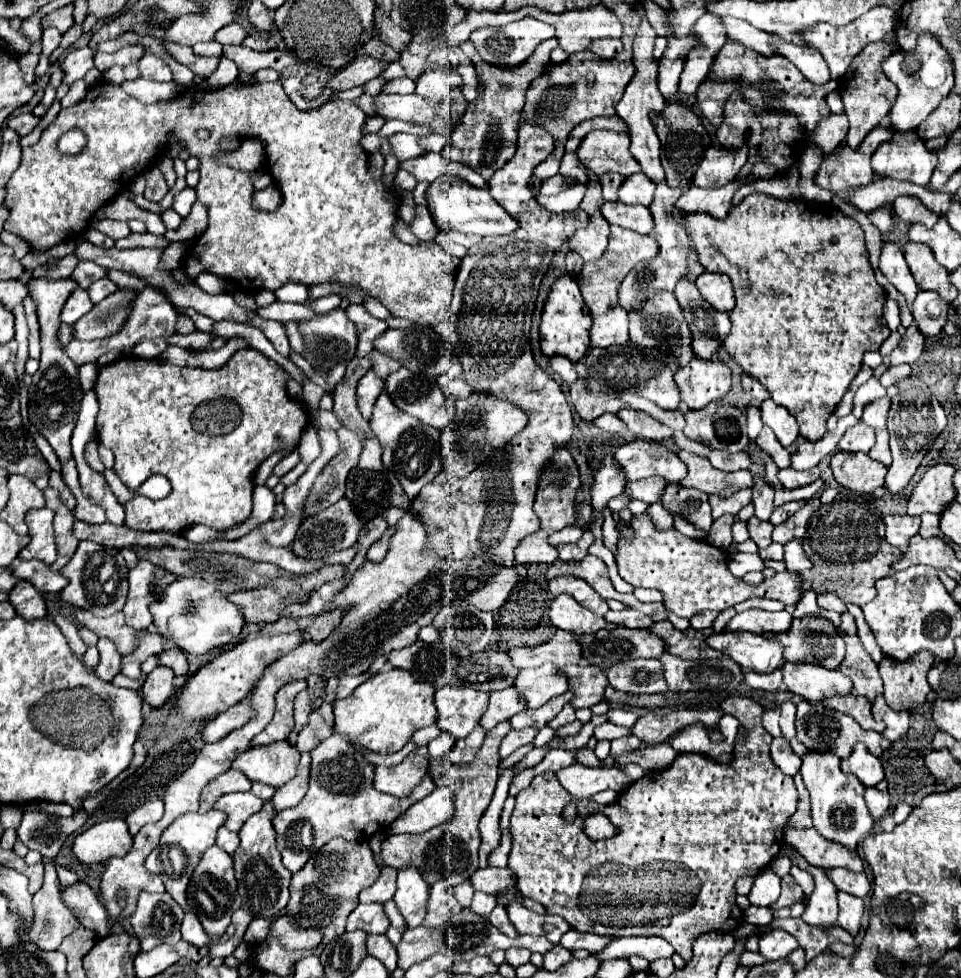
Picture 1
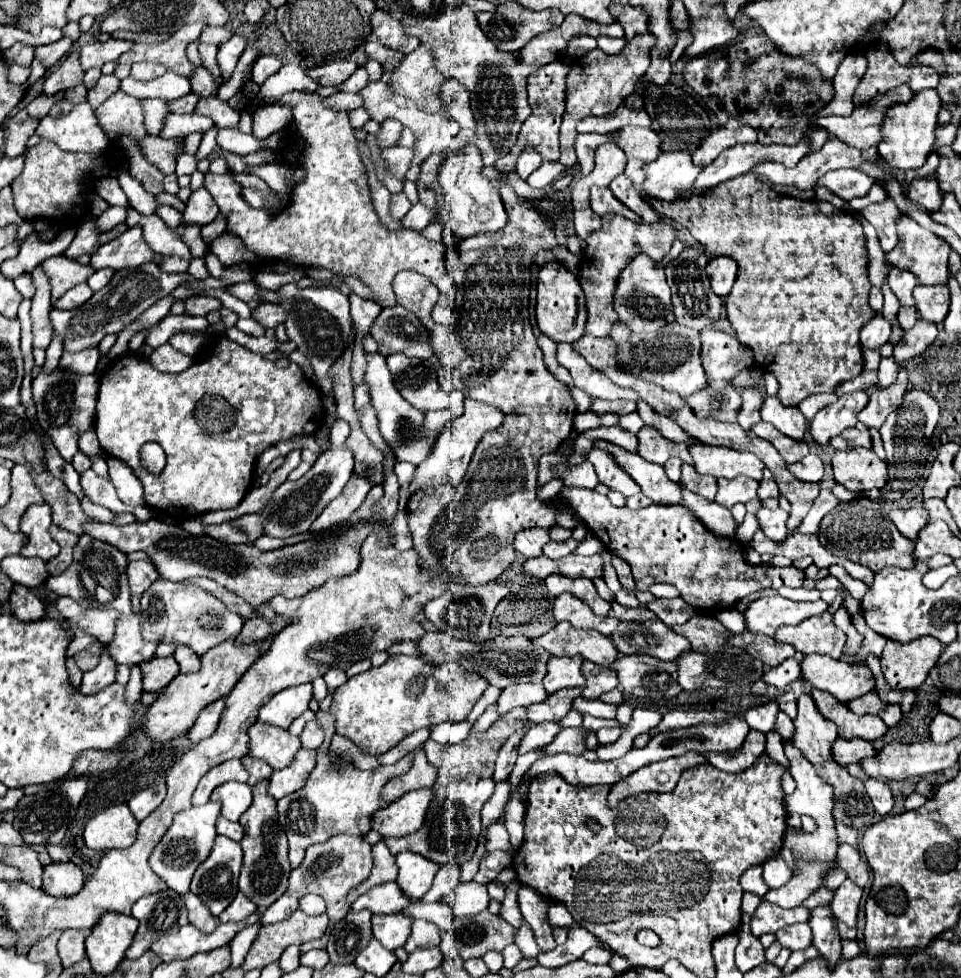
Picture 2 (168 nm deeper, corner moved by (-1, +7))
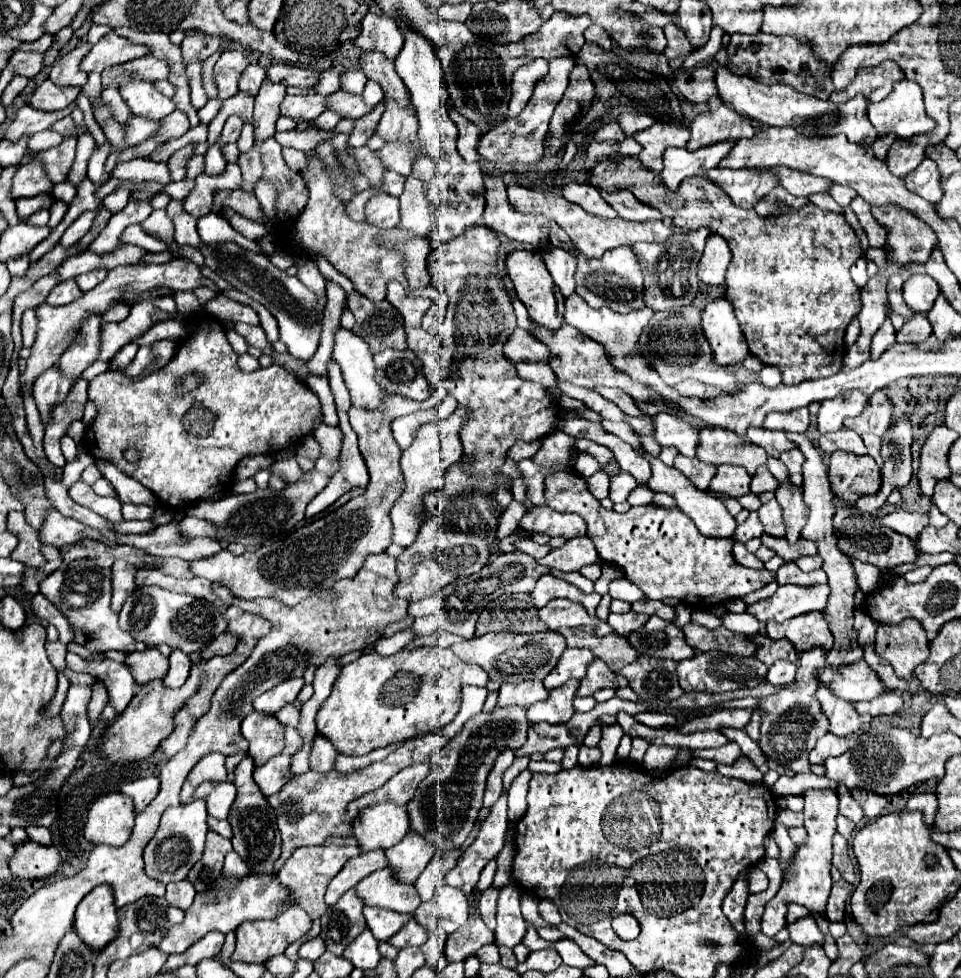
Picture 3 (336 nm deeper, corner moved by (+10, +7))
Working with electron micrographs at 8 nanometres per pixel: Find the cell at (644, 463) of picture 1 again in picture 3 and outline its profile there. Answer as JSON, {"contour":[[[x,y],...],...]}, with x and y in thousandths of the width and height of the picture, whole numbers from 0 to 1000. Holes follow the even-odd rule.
{"contour":[[[693,420],[678,426],[678,430],[683,435],[683,443],[678,443],[678,447],[687,457],[703,457],[714,467],[724,465],[724,455],[726,455],[724,439],[720,439],[716,433],[703,428]]]}

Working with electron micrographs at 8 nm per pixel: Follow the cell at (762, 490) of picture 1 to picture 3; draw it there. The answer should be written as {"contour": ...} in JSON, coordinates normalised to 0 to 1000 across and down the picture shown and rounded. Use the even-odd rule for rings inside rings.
{"contour":[[[793,475],[791,480],[787,480],[787,486],[783,488],[783,494],[780,494],[780,502],[791,506],[791,504],[797,504],[797,502],[805,502],[810,498],[810,492],[803,488],[803,484]]]}

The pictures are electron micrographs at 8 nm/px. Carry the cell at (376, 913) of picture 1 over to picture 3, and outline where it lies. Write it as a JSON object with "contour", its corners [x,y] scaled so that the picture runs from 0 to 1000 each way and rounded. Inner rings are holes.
{"contour":[[[404,887],[385,893],[368,909],[370,915],[379,921],[379,925],[393,927],[393,929],[431,936],[431,931],[437,925],[437,917],[431,905],[416,903]]]}

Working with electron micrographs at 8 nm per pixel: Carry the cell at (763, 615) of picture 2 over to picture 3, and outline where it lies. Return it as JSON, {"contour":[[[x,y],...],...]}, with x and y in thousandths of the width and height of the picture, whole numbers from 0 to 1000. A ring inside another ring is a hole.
{"contour":[[[814,598],[803,610],[787,615],[776,621],[789,635],[799,637],[816,637],[824,631],[855,625],[862,615],[862,598],[845,598],[845,600],[830,600],[830,598]]]}

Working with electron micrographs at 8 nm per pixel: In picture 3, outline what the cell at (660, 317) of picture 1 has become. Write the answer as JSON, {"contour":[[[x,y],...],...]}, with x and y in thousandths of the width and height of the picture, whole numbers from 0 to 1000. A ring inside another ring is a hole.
{"contour":[[[643,253],[637,257],[631,257],[626,265],[608,265],[604,259],[601,263],[601,293],[599,300],[618,316],[635,314],[641,320],[656,320],[662,316],[670,316],[670,281],[666,273],[664,261],[658,257],[658,253]]]}

